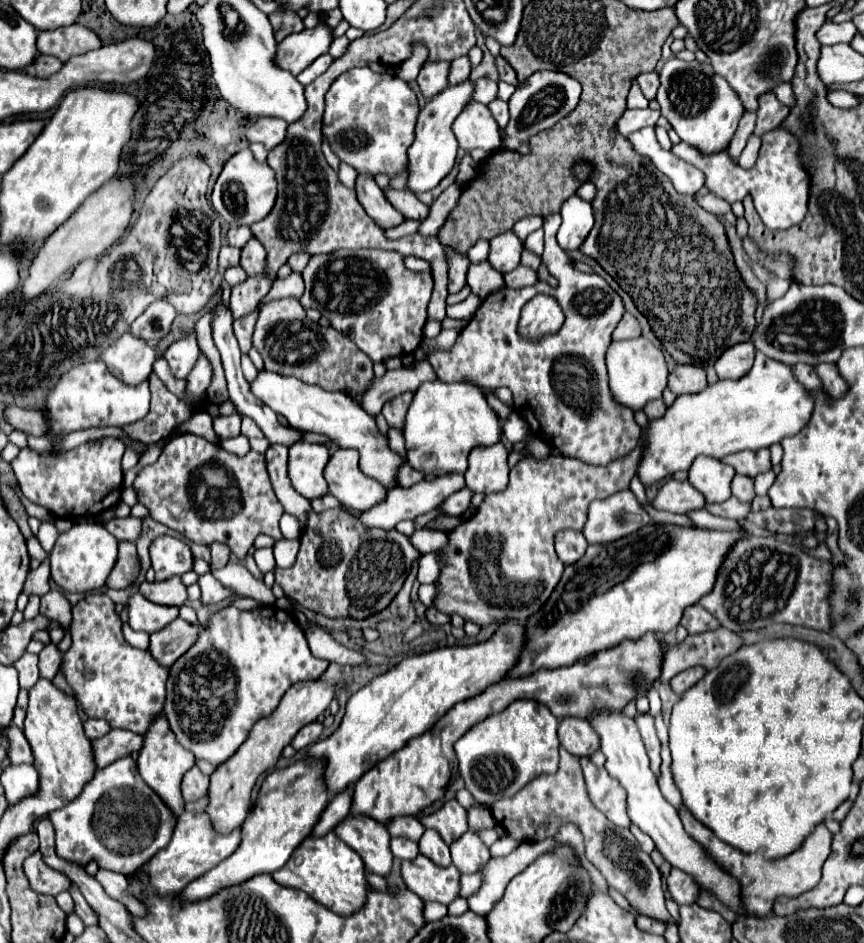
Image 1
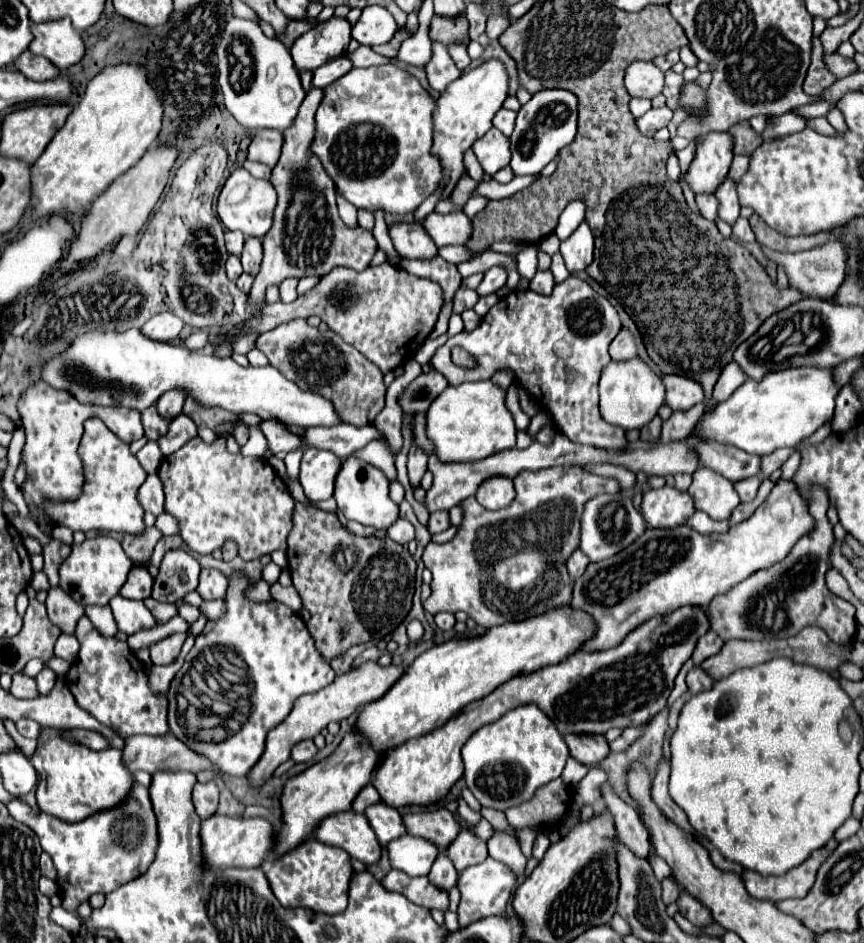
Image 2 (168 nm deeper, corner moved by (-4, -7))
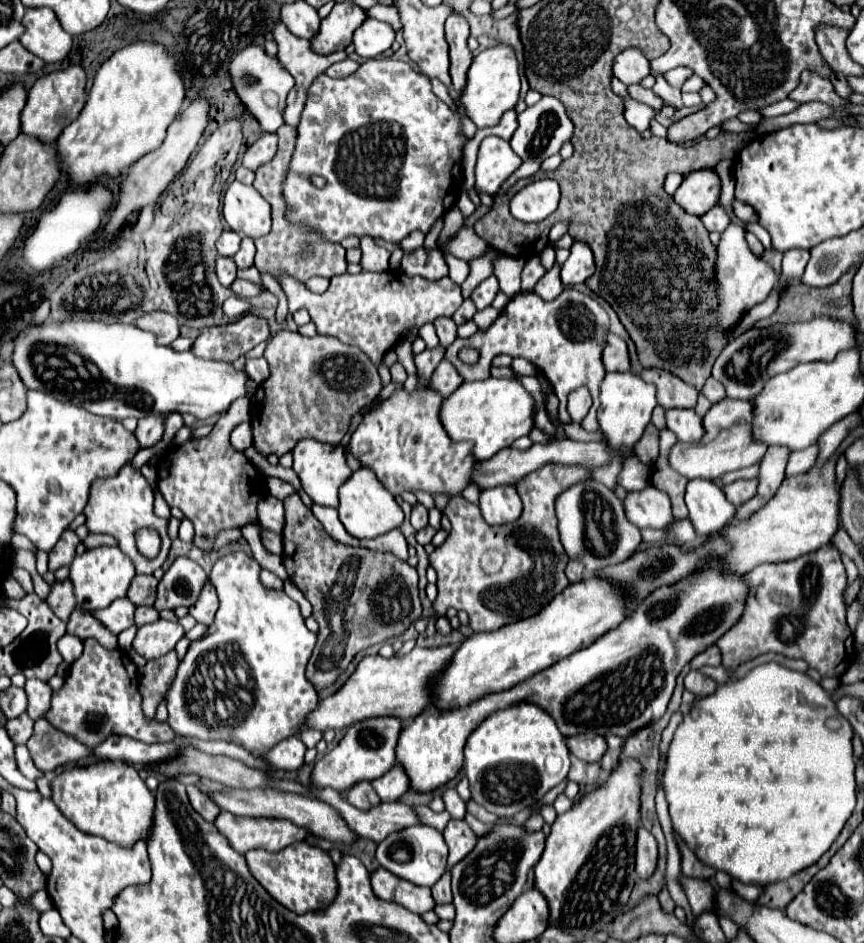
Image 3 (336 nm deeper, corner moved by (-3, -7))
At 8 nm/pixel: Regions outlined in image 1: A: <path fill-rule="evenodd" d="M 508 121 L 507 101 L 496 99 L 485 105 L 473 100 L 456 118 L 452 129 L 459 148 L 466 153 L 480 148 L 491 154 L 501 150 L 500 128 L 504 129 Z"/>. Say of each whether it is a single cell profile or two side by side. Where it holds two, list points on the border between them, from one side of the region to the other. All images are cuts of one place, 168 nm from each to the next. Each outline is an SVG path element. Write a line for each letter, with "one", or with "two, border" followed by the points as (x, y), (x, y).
A: two, border (487, 105), (486, 107), (499, 129)

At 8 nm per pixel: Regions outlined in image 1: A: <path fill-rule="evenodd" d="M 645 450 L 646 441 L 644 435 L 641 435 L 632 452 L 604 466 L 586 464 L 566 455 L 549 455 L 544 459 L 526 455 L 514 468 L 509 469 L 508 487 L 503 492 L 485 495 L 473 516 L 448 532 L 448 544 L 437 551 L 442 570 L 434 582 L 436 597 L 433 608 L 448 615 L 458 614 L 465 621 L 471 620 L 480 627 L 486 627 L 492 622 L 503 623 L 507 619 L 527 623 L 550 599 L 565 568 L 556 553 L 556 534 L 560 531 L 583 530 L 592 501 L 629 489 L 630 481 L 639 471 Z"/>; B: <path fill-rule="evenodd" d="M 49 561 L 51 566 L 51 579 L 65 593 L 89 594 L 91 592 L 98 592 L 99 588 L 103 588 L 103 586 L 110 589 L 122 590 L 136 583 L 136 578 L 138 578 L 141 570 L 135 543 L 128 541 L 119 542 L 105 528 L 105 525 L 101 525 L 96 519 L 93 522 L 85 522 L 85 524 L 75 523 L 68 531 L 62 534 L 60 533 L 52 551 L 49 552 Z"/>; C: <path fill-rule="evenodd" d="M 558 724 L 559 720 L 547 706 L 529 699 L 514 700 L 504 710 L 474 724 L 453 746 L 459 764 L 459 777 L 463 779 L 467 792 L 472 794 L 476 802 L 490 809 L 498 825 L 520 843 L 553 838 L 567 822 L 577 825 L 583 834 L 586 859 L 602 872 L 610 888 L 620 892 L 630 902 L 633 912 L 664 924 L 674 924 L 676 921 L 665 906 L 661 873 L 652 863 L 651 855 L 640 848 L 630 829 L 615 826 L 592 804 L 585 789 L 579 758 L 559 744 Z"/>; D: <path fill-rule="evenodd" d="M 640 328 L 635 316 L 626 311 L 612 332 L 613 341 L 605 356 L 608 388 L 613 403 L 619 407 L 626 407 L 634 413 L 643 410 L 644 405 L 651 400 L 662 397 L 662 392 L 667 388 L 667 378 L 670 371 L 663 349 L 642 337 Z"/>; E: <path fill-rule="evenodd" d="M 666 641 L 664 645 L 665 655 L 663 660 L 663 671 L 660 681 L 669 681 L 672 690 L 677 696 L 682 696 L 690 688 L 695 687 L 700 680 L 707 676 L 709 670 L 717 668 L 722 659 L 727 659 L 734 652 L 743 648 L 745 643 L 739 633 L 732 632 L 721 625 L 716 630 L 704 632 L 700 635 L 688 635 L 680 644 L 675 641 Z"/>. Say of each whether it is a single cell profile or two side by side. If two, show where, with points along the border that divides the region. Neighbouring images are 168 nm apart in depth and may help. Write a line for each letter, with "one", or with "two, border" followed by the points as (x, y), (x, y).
A: one
B: two, border (119, 542), (117, 559), (104, 582), (105, 585)
C: two, border (560, 746), (557, 767), (552, 773), (538, 775), (514, 795), (497, 799), (488, 808)
D: two, border (640, 335), (631, 339), (613, 341)
E: two, border (708, 671), (704, 667), (695, 665), (680, 671), (669, 681)

